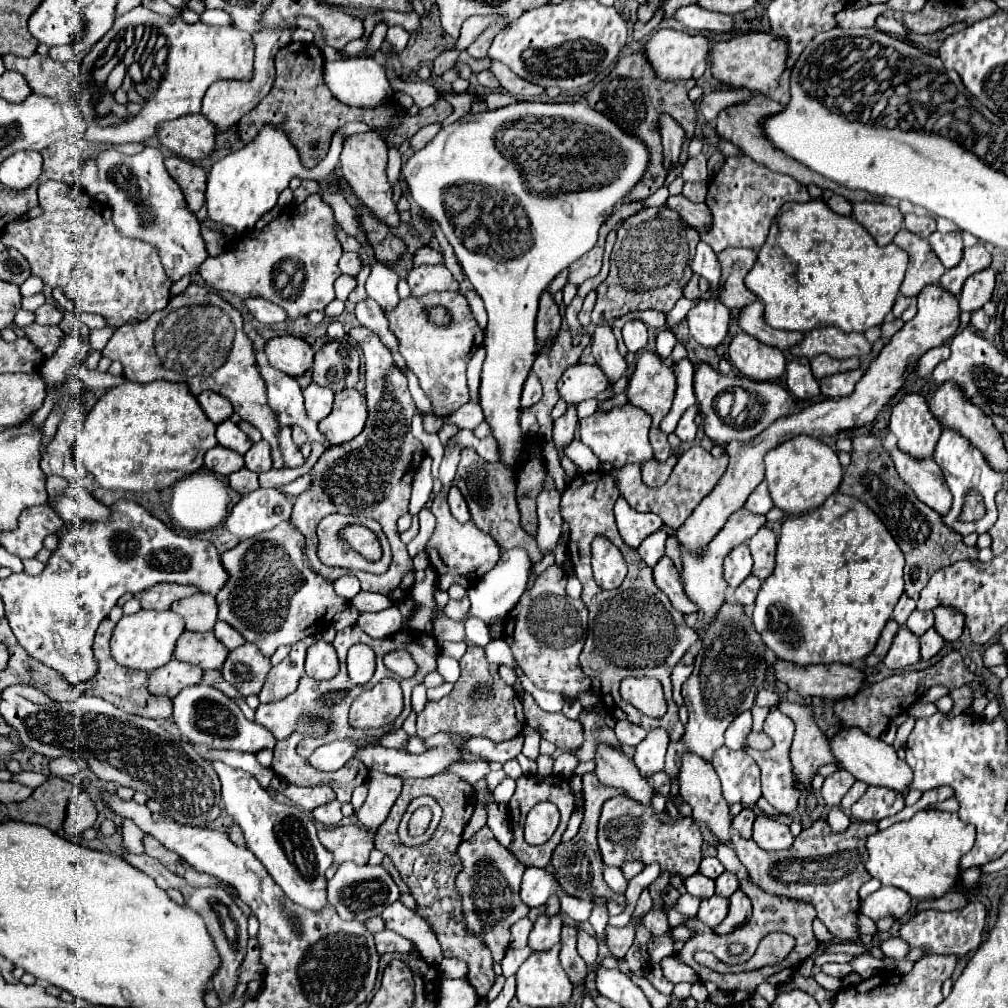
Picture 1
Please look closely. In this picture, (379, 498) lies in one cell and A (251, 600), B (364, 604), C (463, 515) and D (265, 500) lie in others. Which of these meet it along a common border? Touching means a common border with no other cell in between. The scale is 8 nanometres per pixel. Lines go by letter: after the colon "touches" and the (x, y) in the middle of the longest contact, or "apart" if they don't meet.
A: touches (297, 529)
B: touches (379, 593)
C: apart
D: touches (291, 510)

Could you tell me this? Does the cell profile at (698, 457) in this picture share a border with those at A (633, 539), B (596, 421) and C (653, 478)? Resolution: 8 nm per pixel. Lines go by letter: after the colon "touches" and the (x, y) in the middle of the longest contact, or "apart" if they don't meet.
A: touches (642, 512)
B: touches (626, 464)
C: touches (657, 486)

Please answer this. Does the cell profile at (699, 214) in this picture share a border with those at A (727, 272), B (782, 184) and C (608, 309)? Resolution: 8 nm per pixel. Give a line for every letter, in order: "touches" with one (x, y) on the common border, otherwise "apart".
A: apart
B: touches (711, 217)
C: touches (682, 217)

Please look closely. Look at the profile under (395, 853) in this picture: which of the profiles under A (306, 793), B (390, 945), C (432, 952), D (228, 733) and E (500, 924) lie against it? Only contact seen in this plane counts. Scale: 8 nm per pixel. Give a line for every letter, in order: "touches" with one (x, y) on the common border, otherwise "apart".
A: apart
B: apart
C: touches (433, 931)
D: apart
E: touches (462, 906)

